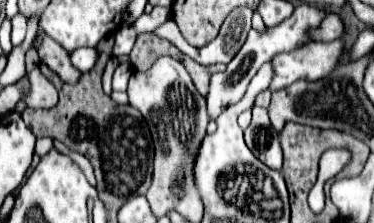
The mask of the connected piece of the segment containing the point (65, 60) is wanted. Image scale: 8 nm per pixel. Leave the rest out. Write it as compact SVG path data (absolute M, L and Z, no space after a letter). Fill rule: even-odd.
M46 33L40 39L38 55L40 63L48 65L64 83L78 83L78 79L82 77L82 73L70 63L70 55L60 47L60 43L50 39Z

